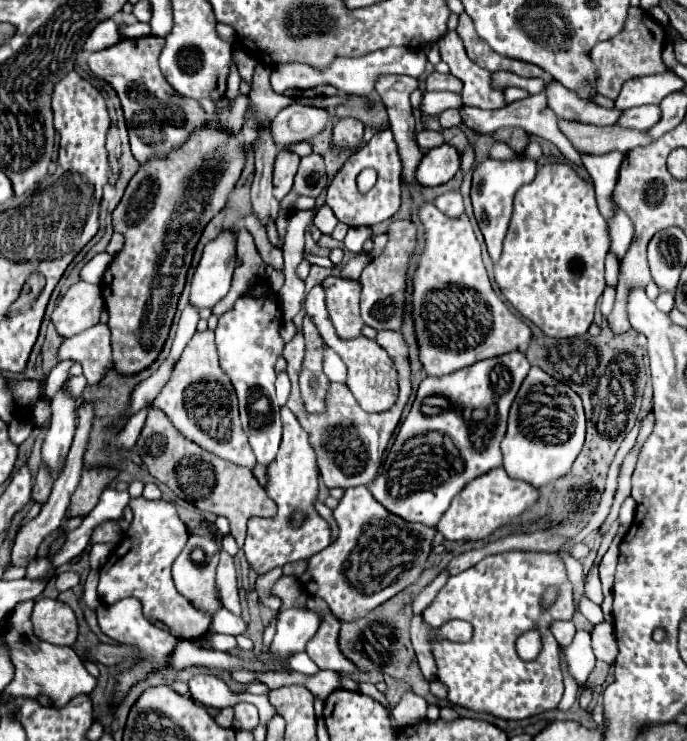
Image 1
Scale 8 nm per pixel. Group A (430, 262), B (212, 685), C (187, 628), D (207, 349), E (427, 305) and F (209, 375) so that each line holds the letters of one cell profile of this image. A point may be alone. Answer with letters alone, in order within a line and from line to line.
A E
B
C
D F

